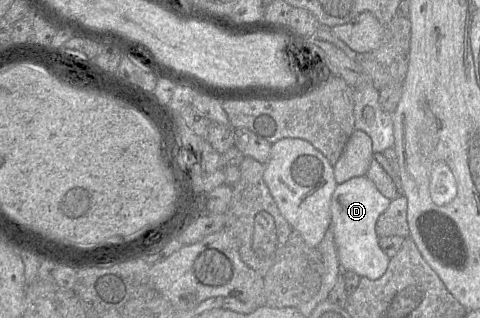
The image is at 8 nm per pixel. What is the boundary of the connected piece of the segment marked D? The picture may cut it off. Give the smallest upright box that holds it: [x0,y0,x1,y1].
[330,176,391,280]

